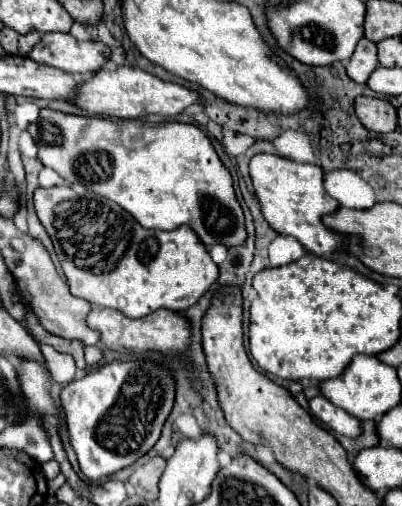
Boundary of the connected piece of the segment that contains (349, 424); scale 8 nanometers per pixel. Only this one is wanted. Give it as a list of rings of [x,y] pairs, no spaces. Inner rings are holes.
[[[324,396],[312,398],[310,400],[310,410],[312,410],[314,417],[333,433],[338,432],[339,435],[350,436],[350,438],[356,438],[360,434],[360,420],[350,416],[342,408],[334,406]]]

